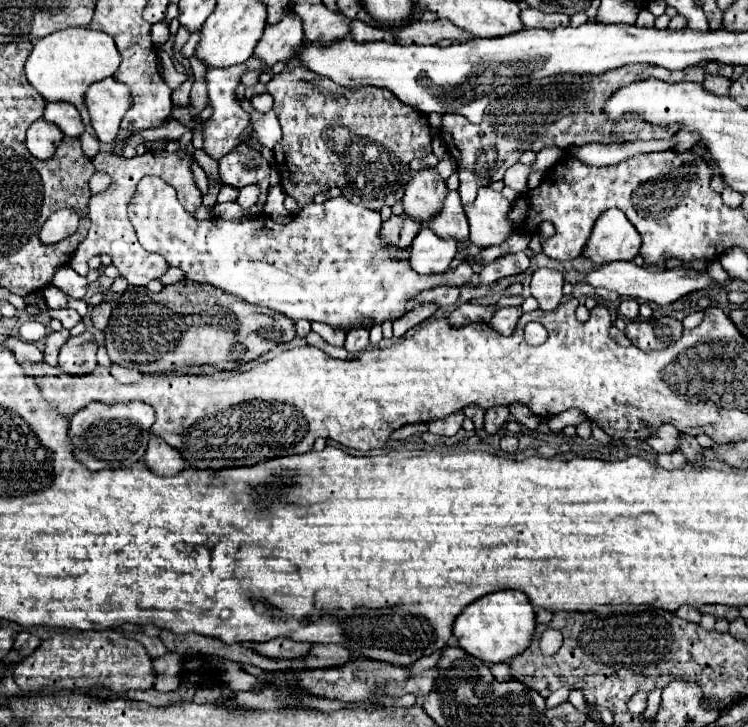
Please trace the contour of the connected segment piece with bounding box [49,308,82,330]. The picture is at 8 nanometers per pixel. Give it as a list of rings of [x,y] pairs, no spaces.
[[[49,310],[49,314],[51,314],[51,318],[57,318],[61,324],[63,324],[63,328],[67,328],[67,330],[71,330],[75,324],[78,324],[82,317],[78,314],[76,310]]]

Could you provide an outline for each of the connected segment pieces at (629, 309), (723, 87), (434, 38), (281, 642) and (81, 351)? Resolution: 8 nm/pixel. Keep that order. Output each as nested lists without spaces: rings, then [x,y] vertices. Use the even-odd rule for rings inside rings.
[[[621,298],[619,304],[619,314],[623,314],[625,318],[637,318],[639,316],[639,302],[633,298]]]
[[[705,74],[703,88],[719,96],[729,96],[730,80],[722,76]]]
[[[415,20],[411,24],[405,24],[403,28],[399,28],[399,32],[395,32],[393,42],[397,44],[437,44],[439,40],[449,38],[453,42],[465,42],[471,36],[467,32],[461,32],[455,28],[455,24],[451,24],[449,20],[435,20],[435,22],[423,22],[423,20]]]
[[[277,638],[265,644],[253,644],[253,648],[269,658],[303,658],[311,650],[307,642],[293,642],[289,638]]]
[[[85,332],[83,336],[69,338],[69,342],[59,352],[59,368],[61,374],[69,376],[85,376],[97,366],[97,342],[93,334]]]

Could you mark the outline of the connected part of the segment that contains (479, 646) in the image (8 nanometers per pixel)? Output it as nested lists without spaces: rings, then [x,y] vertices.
[[[499,590],[469,604],[455,620],[453,634],[459,646],[483,662],[505,662],[521,654],[533,640],[535,608],[519,590]]]

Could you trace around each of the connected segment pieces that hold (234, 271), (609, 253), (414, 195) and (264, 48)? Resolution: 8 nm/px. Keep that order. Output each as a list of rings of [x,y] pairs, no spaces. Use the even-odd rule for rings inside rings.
[[[145,176],[129,202],[129,220],[137,232],[139,244],[147,252],[161,254],[169,266],[177,266],[185,272],[187,280],[211,284],[227,294],[233,294],[249,304],[273,308],[291,320],[317,320],[325,322],[333,328],[343,328],[345,332],[369,324],[369,322],[385,322],[395,320],[403,314],[405,304],[411,296],[421,290],[435,288],[439,284],[445,286],[481,286],[479,274],[473,272],[469,264],[461,264],[453,272],[443,272],[437,276],[417,276],[409,268],[409,250],[385,248],[379,240],[381,216],[379,212],[367,210],[359,204],[349,202],[345,196],[327,200],[323,204],[309,204],[297,216],[293,216],[287,224],[275,222],[269,216],[261,220],[259,216],[247,218],[243,222],[227,222],[221,218],[197,220],[191,218],[181,204],[169,184],[165,184],[157,176]]]
[[[611,208],[597,218],[591,238],[583,248],[583,256],[595,266],[603,266],[607,262],[633,260],[639,254],[639,246],[639,232],[621,210]]]
[[[435,168],[415,172],[403,196],[405,216],[415,222],[421,220],[421,224],[429,222],[433,216],[437,216],[437,212],[441,212],[447,192],[449,190],[445,186],[445,180],[441,180]]]
[[[287,14],[281,22],[265,26],[265,32],[257,42],[253,56],[259,58],[263,66],[273,66],[279,60],[289,60],[299,40],[303,40],[301,18]]]

